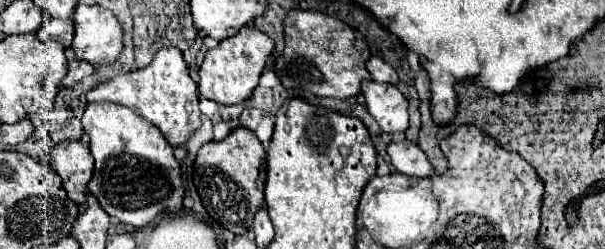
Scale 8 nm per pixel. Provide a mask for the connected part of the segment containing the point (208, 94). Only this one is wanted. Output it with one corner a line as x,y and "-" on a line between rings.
243,26
233,38
221,40
213,50
207,50
205,60
199,70
199,92
203,98
213,100
223,106
243,104
247,98
251,98
253,90
259,84
259,76
267,64
267,58
273,54
275,42
259,32
255,26

